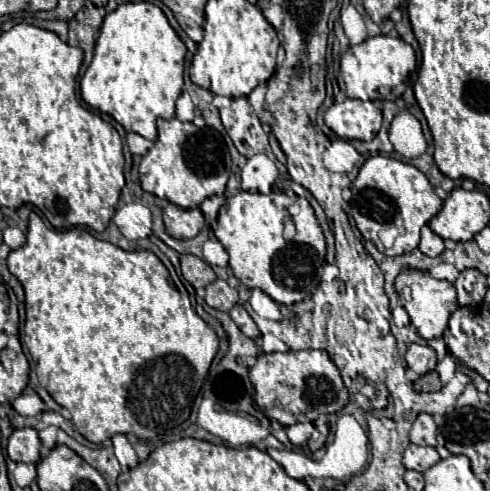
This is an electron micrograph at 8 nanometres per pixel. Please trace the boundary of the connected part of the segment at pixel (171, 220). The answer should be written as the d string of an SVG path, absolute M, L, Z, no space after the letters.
M168 203L162 211L164 211L166 231L174 239L192 239L204 227L204 215L198 207L182 209L182 207L176 207L176 205Z

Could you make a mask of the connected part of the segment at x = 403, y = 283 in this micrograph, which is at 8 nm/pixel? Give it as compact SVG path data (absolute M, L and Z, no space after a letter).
M402 271L396 279L396 291L398 291L400 301L402 301L404 309L408 311L410 321L416 327L418 335L424 339L442 337L442 333L448 329L450 315L458 309L454 285L448 281L438 281L422 271Z

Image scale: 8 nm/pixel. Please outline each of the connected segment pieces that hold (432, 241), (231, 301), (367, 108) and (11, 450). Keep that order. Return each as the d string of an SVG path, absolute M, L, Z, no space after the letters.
M424 225L422 227L422 239L420 239L418 249L424 255L428 255L428 257L436 257L436 255L440 255L444 251L444 241L436 233L432 233L428 225Z
M216 279L206 285L206 303L218 311L230 311L238 301L238 291L232 289L224 279Z
M344 99L326 111L324 121L342 139L372 141L380 131L382 111L372 101Z
M32 427L14 429L8 439L8 457L16 463L38 463L40 461L42 443L38 439L38 431Z

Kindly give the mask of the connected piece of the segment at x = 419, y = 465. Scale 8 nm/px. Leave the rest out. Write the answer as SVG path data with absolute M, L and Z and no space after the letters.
M410 443L408 449L404 451L404 467L406 469L414 469L424 473L426 469L430 469L432 465L436 465L440 461L440 455L436 453L434 447L422 447L422 445L414 445Z

